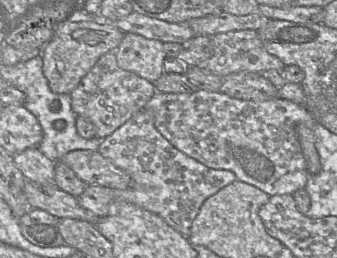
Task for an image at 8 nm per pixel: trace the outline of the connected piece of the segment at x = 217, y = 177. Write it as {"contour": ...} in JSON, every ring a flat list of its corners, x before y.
{"contour":[[145,109,102,139,97,152,128,173,132,186,120,190,89,185,77,197,83,208,98,217,105,217,110,214,110,207,114,203,131,203,159,215,188,241,192,223,204,201,237,180,233,172,209,168,171,145,156,129,153,113]]}

